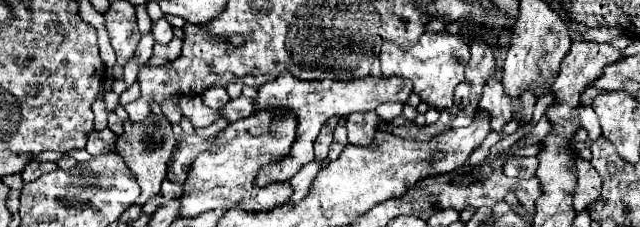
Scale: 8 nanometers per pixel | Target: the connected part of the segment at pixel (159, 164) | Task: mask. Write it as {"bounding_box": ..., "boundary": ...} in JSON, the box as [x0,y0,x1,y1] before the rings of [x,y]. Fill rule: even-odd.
{"bounding_box":[118,123,174,205],"boundary":[[[134,123],[124,125],[124,133],[118,139],[118,153],[138,177],[142,193],[136,203],[144,205],[152,195],[160,191],[160,183],[166,179],[168,173],[172,151],[174,145],[148,141],[144,133],[138,133],[138,127]]]}

